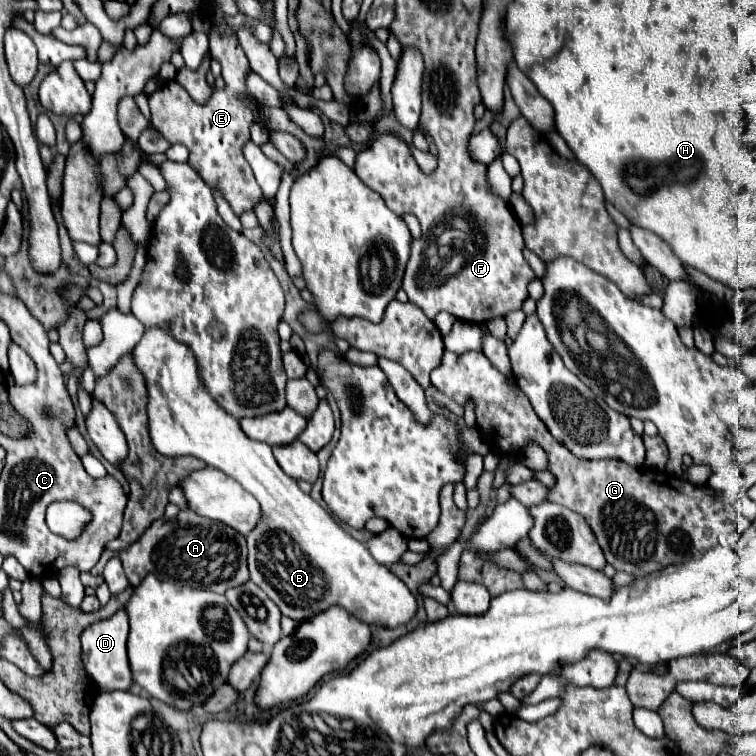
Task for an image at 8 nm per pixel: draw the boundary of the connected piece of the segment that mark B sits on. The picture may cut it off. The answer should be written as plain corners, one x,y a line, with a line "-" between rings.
148,328
142,340
132,350
136,366
144,372
148,382
148,418
150,418
150,436
156,450
164,456
196,456
204,460
208,466
222,470
226,476
234,478
244,490
248,490
262,508
264,522
260,522
248,536
248,568
250,580
260,586
266,596
274,600
274,604
282,610
284,616
290,616
298,622
304,622
332,606
346,608
354,618
366,624
378,624
384,628
396,628
408,624
418,610
414,594
408,586
392,574
384,564
378,564
368,548
354,540
344,528
332,518
332,514
322,508
310,494
302,492
294,478
286,476
278,466
272,448
268,444
260,444
250,440
236,418
232,418
222,406
218,406
206,388
200,382
194,354
188,346
176,342
168,332
160,328

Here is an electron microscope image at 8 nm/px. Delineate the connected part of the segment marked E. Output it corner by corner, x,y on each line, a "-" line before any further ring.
218,20
212,26
210,50
214,56
218,56
222,64
222,78
226,82
224,90
214,90
206,104
198,104
178,82
172,80
164,82
152,96
148,96
148,104
152,110
154,128
170,144
184,144
190,152
188,164
198,170
198,174
204,178
204,182
208,182
212,190
218,190
226,198
234,212
242,214
244,210
252,210
252,206
262,198
252,168
242,154
242,146
250,138
250,124
254,118
248,106
238,100
238,96
248,94
244,86
244,76
250,66
244,50
236,40
234,30
224,20

